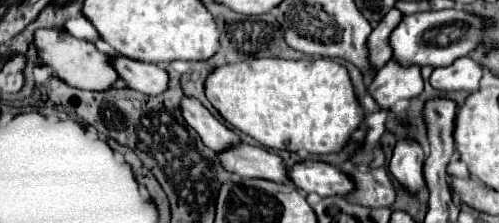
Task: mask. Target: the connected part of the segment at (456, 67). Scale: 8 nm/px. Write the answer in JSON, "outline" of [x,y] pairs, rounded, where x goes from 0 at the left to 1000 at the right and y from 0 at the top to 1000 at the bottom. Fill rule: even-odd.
{"outline":[[[922,256],[902,300],[878,300],[862,336],[862,381],[882,408],[954,408],[966,300],[946,256]]]}

